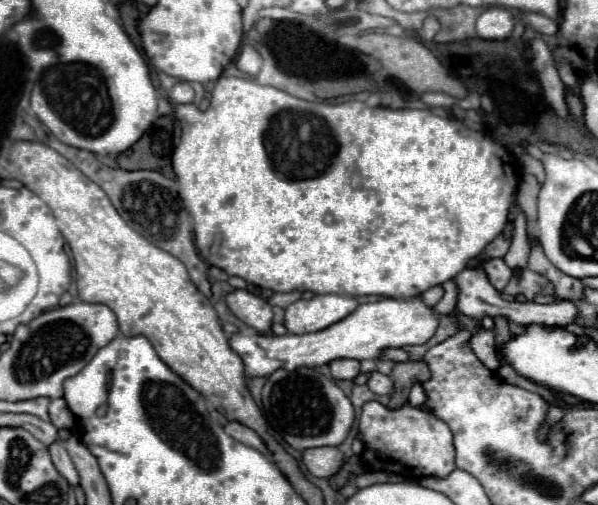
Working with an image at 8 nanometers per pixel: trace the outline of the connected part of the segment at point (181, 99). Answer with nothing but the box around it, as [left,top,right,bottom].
[169,81,193,103]

